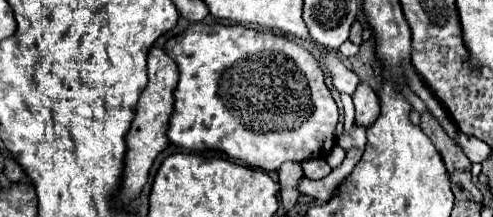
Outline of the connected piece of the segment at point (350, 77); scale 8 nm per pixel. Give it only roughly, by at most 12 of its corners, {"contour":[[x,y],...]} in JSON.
{"contour":[[322,48],[334,88],[352,96],[360,84],[332,50]]}

